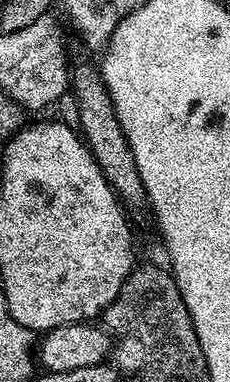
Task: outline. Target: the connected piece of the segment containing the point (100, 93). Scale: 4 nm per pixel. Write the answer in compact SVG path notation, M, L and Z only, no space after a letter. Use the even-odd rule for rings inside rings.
M96 64L81 65L78 69L76 66L71 73L71 93L75 98L76 111L78 109L77 117L81 120L81 125L79 124L80 136L88 146L89 153L95 163L103 171L107 183L126 206L144 206L147 198L143 179L139 179L139 171L133 158L133 152L113 110L111 95L107 91L105 81L101 78L100 68Z

